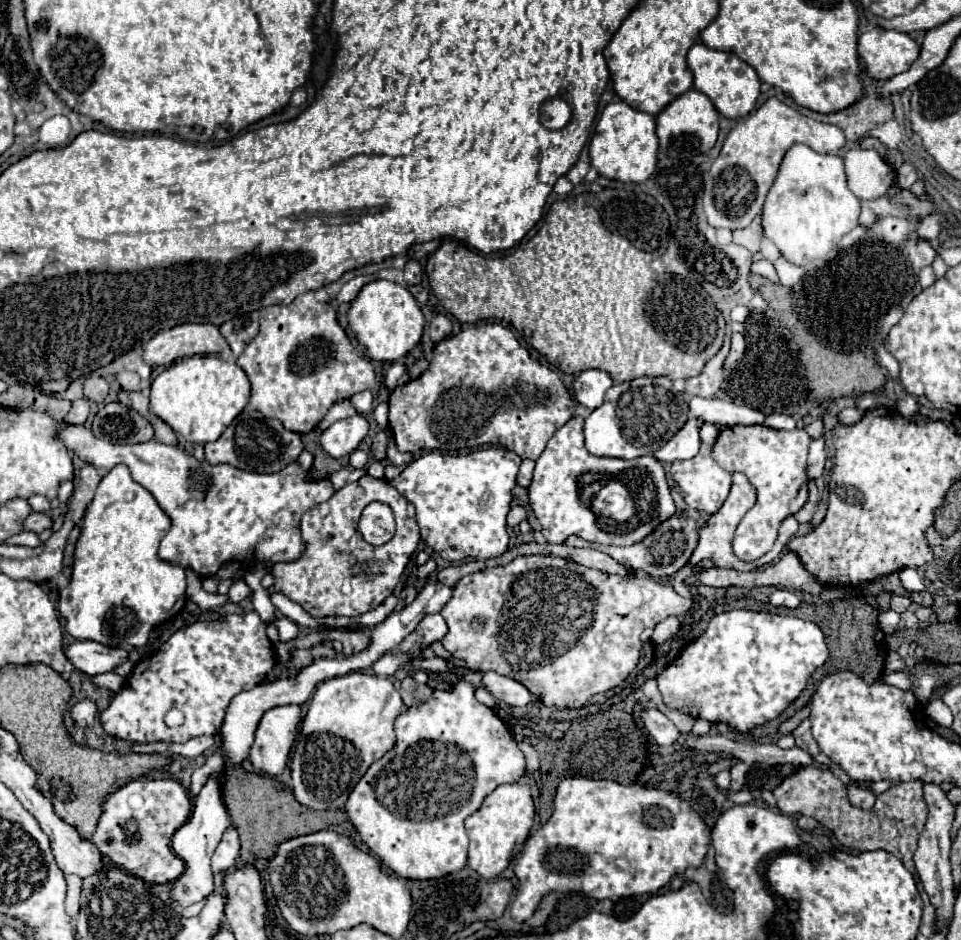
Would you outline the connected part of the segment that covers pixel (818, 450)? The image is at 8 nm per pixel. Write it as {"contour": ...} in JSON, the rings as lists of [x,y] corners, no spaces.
{"contour":[[[816,439],[810,445],[810,455],[808,455],[808,477],[810,479],[818,479],[824,471],[824,461],[826,461],[826,453],[824,453],[824,439]]]}

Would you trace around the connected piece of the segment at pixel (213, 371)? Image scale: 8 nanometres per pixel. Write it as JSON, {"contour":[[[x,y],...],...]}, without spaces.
{"contour":[[[194,355],[168,365],[154,381],[150,411],[190,443],[208,443],[222,435],[250,399],[250,381],[236,365],[214,355]]]}

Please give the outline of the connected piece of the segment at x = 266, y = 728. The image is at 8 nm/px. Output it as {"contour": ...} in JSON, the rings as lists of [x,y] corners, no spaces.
{"contour":[[[298,705],[274,707],[262,715],[248,757],[256,771],[268,775],[280,775],[284,771],[300,721]]]}

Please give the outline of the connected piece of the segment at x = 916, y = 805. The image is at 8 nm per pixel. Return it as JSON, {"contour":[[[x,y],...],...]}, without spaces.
{"contour":[[[800,767],[794,775],[786,777],[772,793],[776,797],[776,807],[780,813],[788,813],[788,815],[802,813],[814,817],[824,827],[832,829],[836,839],[848,849],[856,849],[856,851],[884,849],[894,857],[898,857],[918,881],[912,855],[916,851],[918,837],[928,817],[928,807],[924,805],[924,793],[920,781],[892,785],[888,791],[878,795],[876,805],[870,811],[852,807],[844,783],[832,771],[822,771],[816,767]]]}

